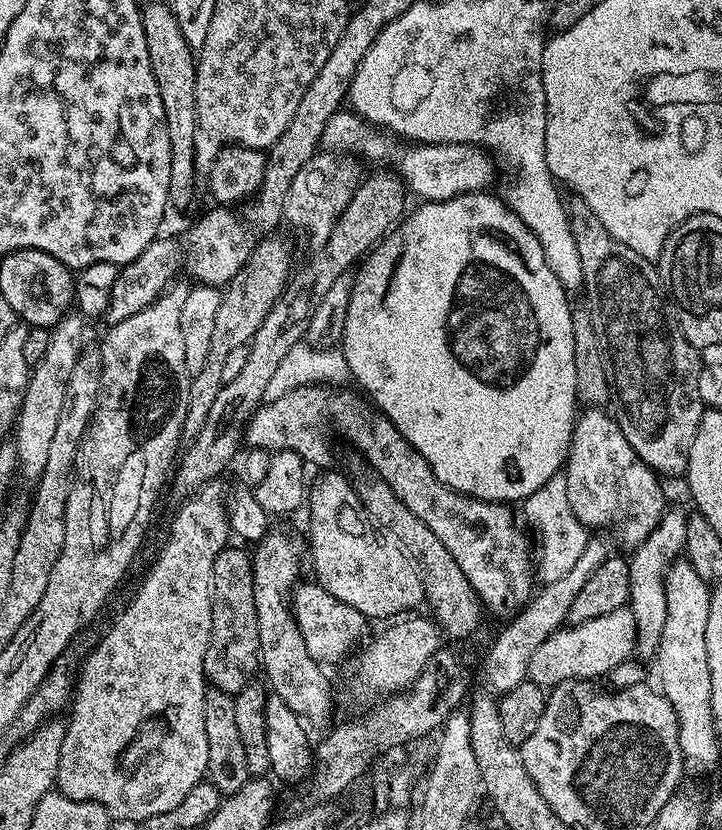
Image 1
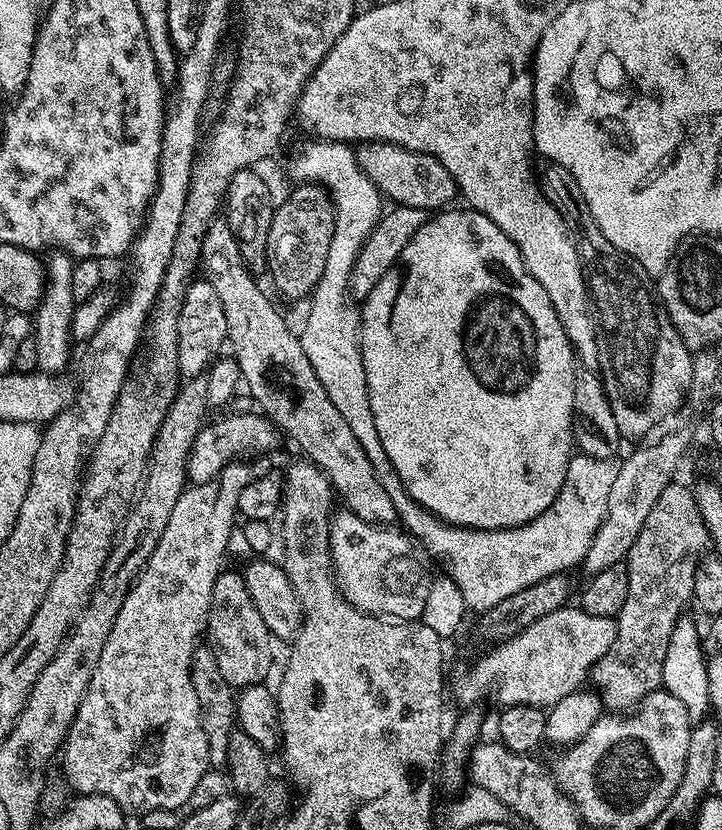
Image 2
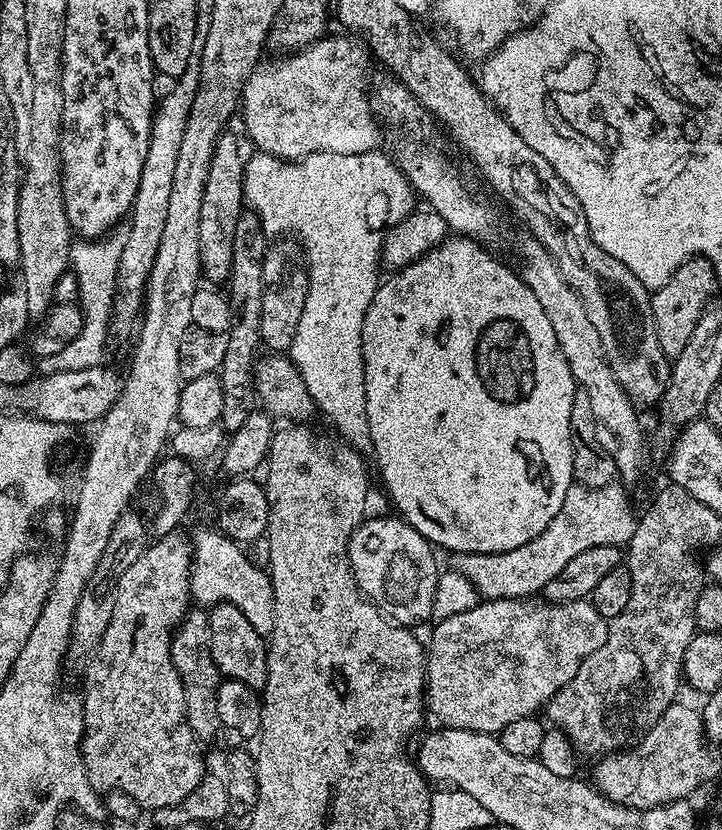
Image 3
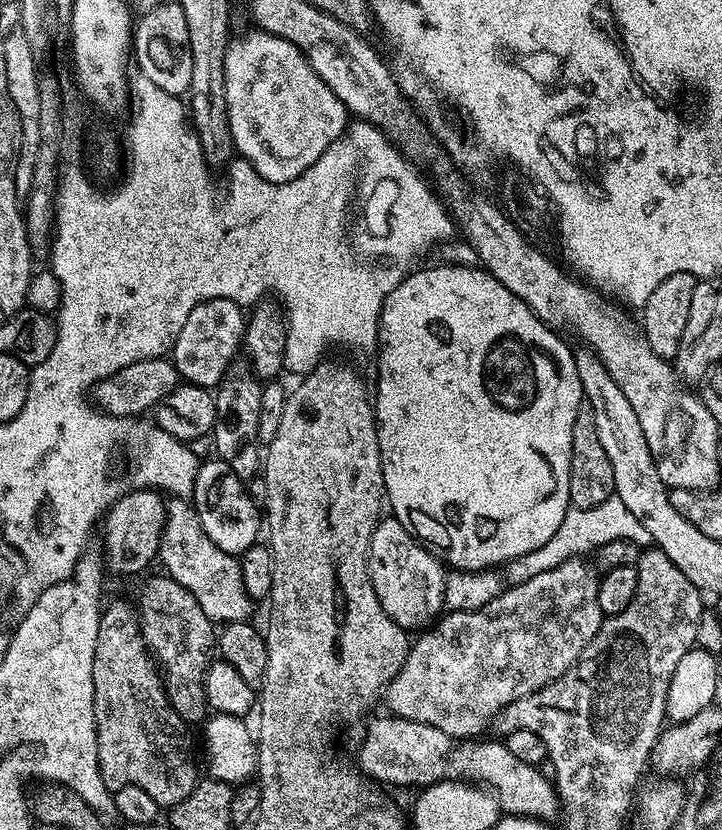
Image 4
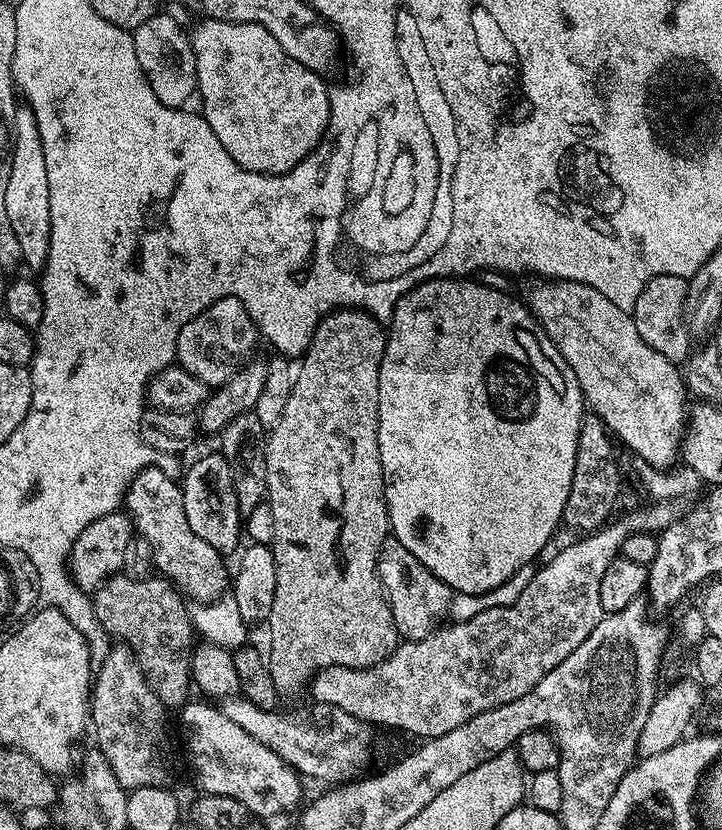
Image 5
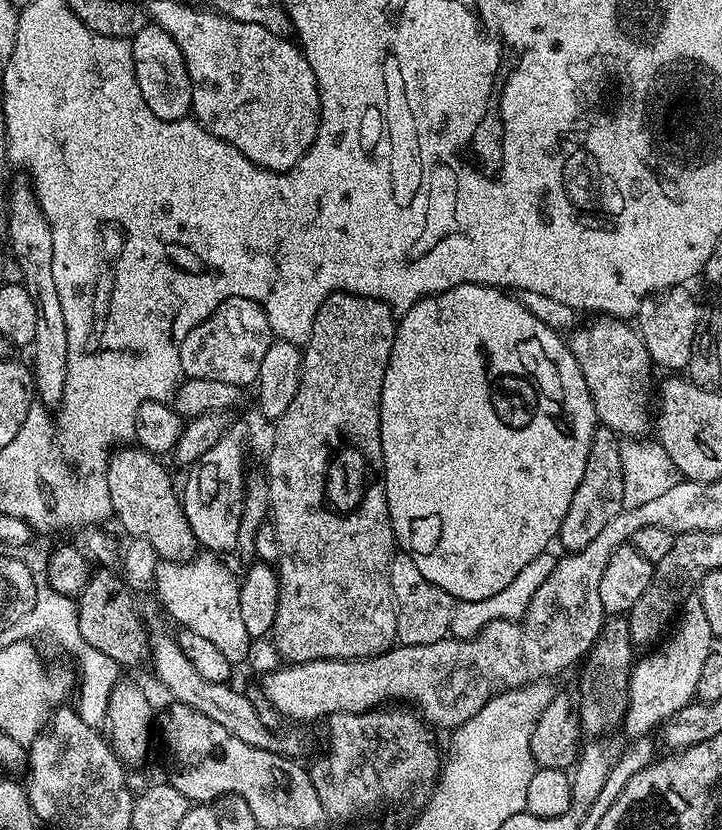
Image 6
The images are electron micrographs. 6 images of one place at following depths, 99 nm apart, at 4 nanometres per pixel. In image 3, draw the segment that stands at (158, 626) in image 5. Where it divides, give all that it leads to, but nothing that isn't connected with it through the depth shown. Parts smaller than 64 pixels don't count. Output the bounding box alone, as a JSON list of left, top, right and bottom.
[172,611,222,742]

